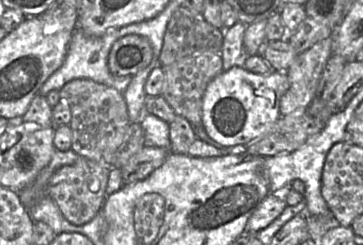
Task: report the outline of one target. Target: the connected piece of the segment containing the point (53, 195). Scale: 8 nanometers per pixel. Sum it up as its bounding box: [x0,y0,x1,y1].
[46,155,111,226]

